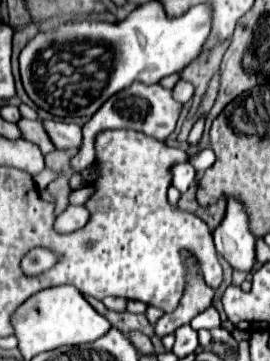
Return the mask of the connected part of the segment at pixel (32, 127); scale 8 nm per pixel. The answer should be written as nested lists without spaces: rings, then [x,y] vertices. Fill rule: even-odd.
[[[20,118],[18,124],[16,124],[22,132],[24,138],[28,138],[30,142],[34,142],[42,154],[48,154],[54,150],[52,142],[48,140],[48,134],[44,134],[44,128],[42,128],[42,122],[40,120],[26,120],[26,118]]]

